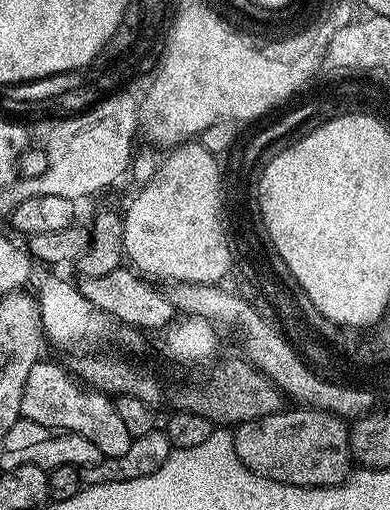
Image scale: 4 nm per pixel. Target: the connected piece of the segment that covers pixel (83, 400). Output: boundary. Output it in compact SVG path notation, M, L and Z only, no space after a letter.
M37 362L27 376L27 384L23 384L22 418L43 424L43 428L79 432L79 436L87 436L87 440L91 440L91 444L95 444L95 448L99 448L99 452L106 458L125 455L134 438L131 432L127 432L119 416L116 401L100 390L86 388L74 378L57 362Z

